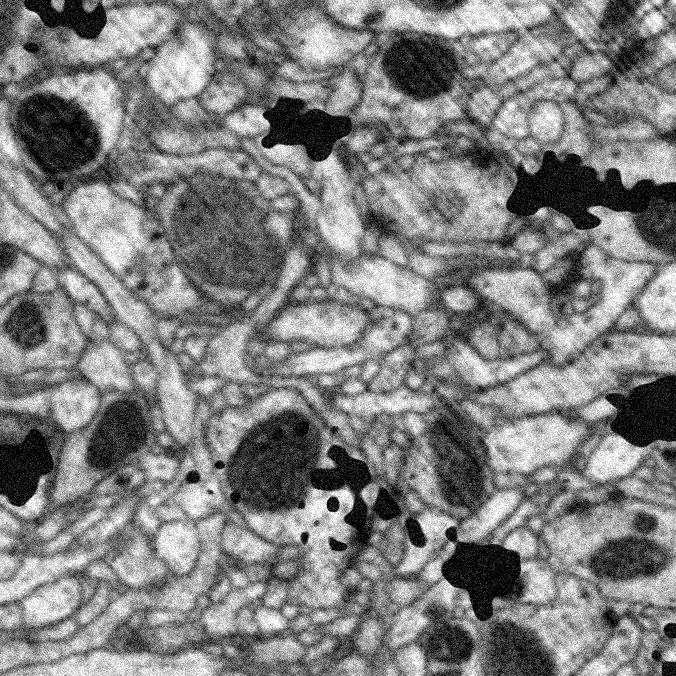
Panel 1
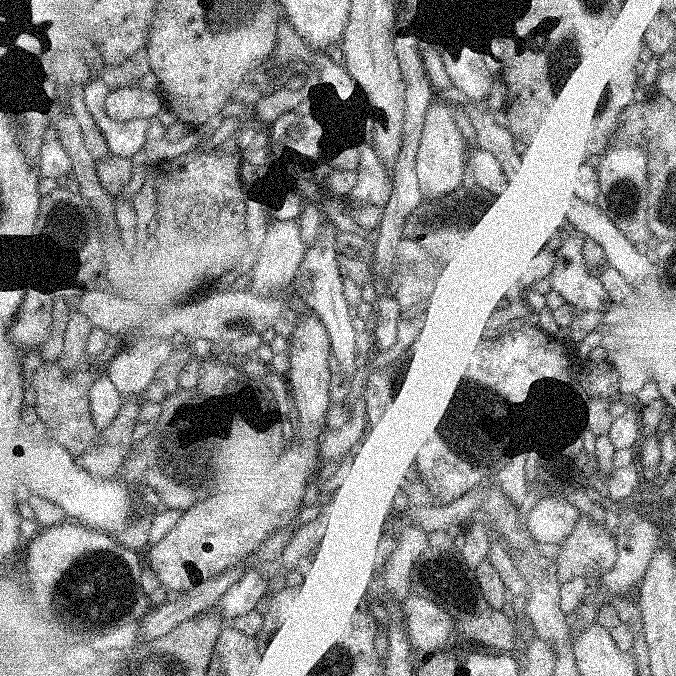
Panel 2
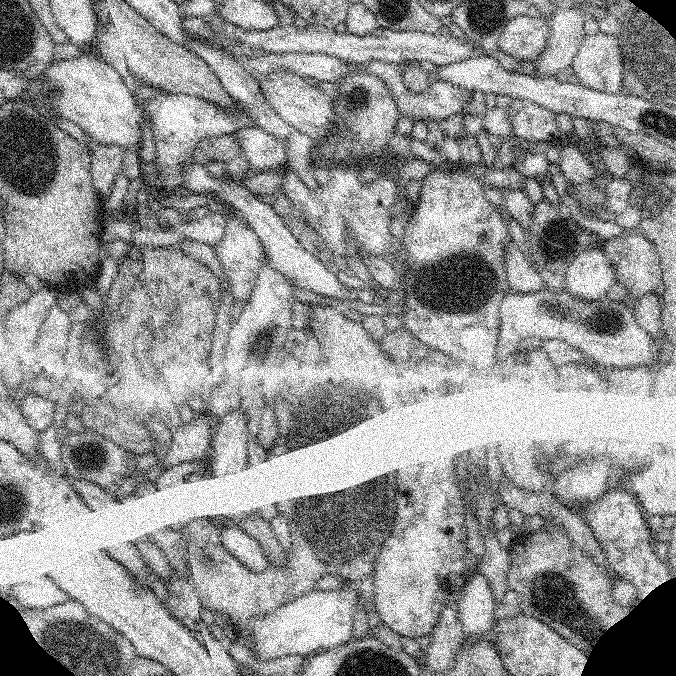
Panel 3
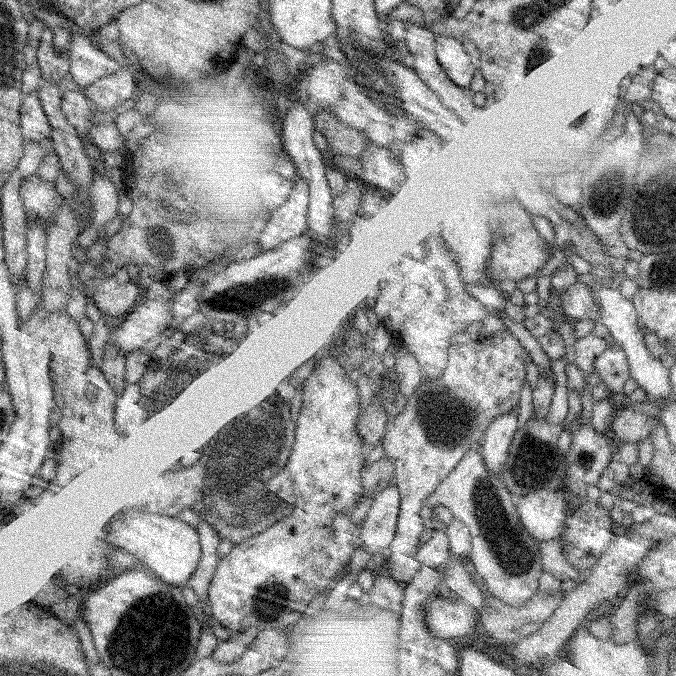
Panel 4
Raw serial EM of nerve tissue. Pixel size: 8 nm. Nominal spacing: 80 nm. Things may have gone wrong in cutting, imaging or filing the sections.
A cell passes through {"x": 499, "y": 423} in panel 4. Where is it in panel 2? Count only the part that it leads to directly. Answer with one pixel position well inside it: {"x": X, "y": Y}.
{"x": 514, "y": 481}

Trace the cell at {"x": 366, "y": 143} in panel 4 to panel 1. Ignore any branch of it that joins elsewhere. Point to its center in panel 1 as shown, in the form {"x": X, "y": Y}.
{"x": 515, "y": 342}

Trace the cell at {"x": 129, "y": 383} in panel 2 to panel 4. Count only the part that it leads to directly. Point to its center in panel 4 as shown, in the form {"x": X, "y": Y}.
{"x": 151, "y": 318}

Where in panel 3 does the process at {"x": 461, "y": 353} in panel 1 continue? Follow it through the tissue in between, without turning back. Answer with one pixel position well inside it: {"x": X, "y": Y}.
{"x": 267, "y": 151}

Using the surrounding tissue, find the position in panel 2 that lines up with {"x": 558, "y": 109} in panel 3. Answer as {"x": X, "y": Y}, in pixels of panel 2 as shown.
{"x": 655, "y": 377}

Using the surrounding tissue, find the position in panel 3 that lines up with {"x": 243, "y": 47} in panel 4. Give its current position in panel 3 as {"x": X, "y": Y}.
{"x": 101, "y": 187}

